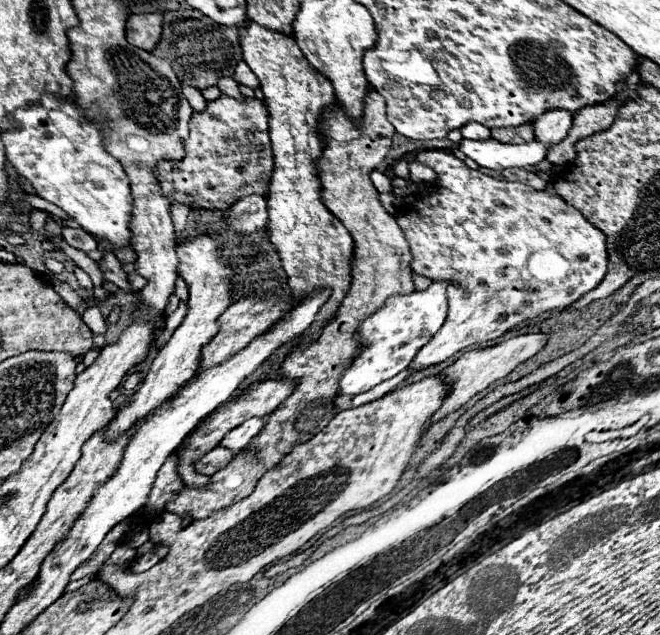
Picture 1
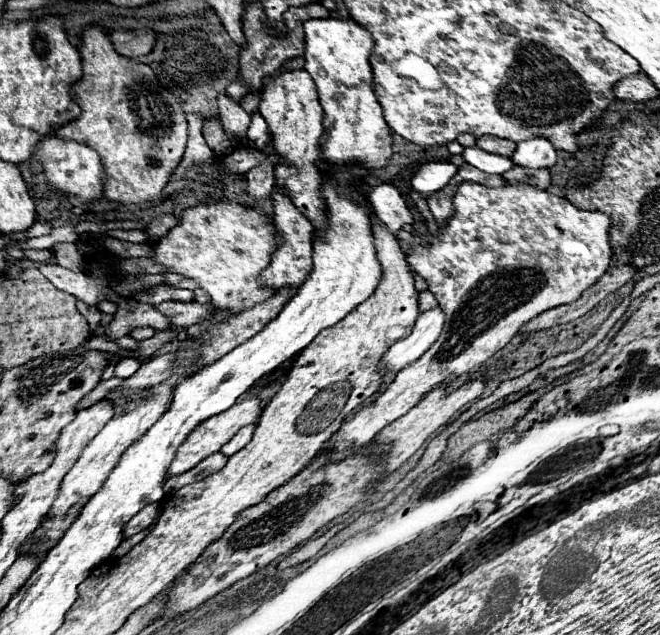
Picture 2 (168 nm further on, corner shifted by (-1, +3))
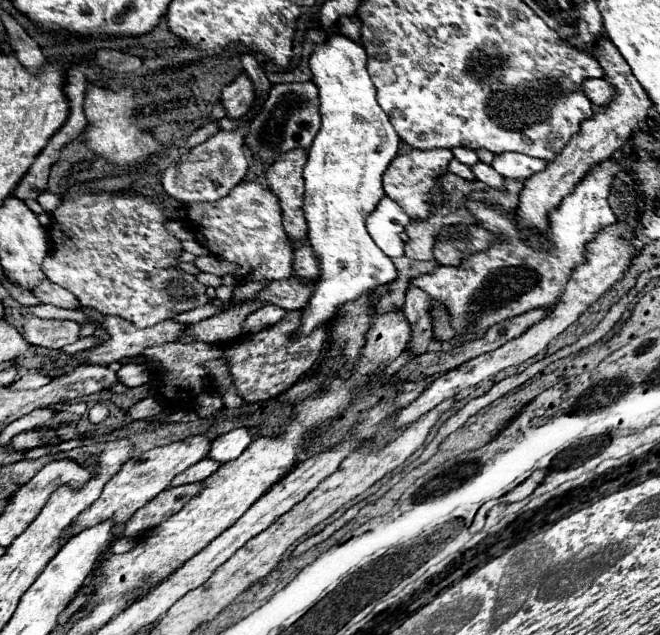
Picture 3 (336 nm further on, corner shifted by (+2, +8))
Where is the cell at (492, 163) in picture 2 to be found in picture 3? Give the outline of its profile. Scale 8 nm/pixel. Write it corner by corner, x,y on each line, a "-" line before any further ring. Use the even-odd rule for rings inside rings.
476,162
476,164
472,166
472,172
474,172
474,176
476,176
478,180
486,182
486,184
492,186
492,188
500,188
500,186
504,184
502,176
500,176
490,164
486,164
486,162

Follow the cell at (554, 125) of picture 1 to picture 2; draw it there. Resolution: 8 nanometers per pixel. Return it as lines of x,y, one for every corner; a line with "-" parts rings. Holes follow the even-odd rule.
529,139
517,145
513,155
509,157
517,167
527,167
527,169
551,169
557,161
557,151
553,145
543,139

